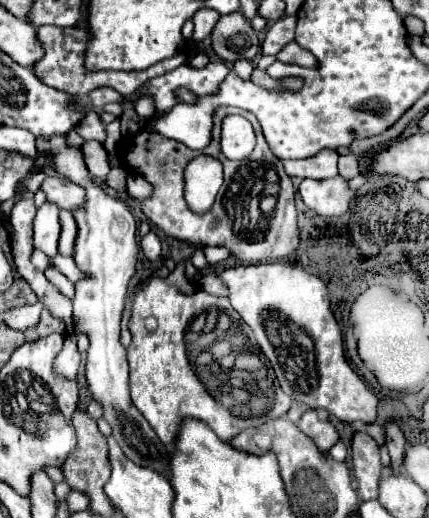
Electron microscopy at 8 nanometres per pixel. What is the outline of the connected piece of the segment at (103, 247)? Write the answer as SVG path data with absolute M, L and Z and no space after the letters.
M65 136L37 138L37 150L41 154L51 154L55 170L67 180L83 186L87 190L87 206L73 212L79 224L79 236L75 244L75 262L87 274L85 280L75 286L75 316L77 332L89 334L89 352L87 352L87 384L95 400L105 408L105 418L113 428L113 436L125 456L139 466L151 468L165 478L171 478L169 456L173 448L159 442L155 430L143 418L143 414L131 404L129 398L129 368L125 360L125 348L119 344L119 324L125 308L125 296L129 280L135 274L137 262L137 222L129 208L107 196L97 184L93 184L91 174L87 172L81 148L65 144Z

